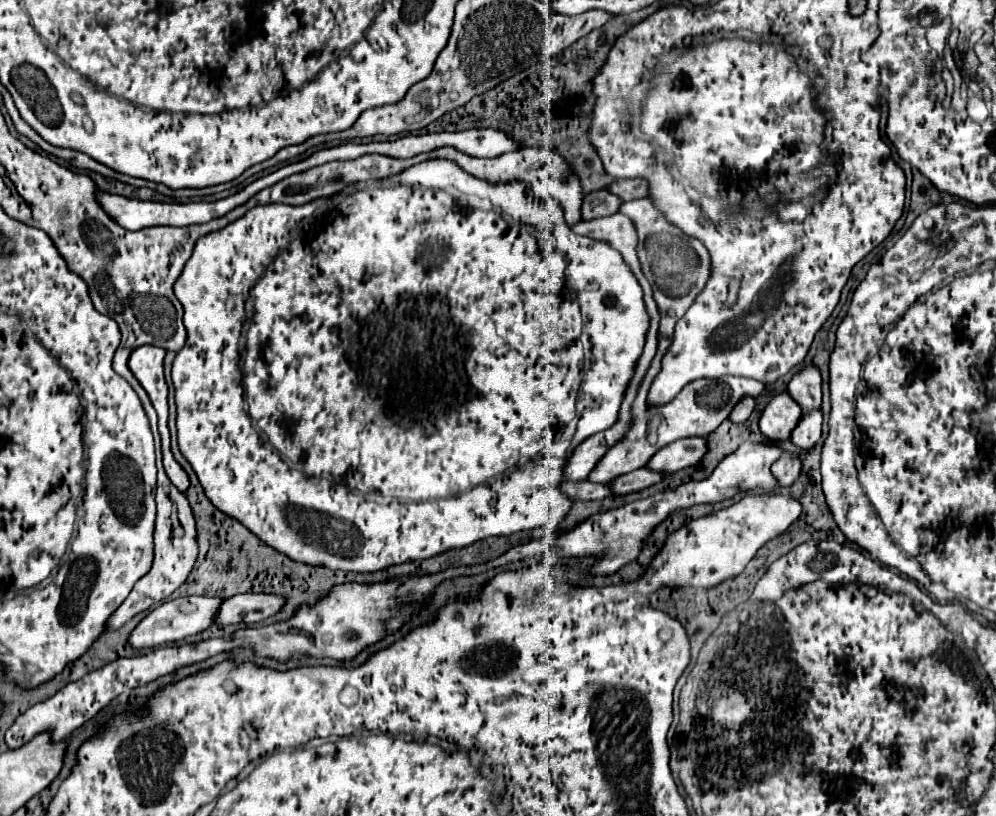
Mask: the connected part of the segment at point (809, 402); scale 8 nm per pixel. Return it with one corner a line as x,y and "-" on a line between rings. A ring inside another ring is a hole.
814,365
804,367
802,371
798,371
790,383
788,383
788,395
800,405
802,413
808,411
816,411
822,405
822,391
820,391
820,371

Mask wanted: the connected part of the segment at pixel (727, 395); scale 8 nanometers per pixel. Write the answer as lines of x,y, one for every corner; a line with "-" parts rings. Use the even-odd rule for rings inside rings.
720,377
720,379
698,379
688,383
688,387
684,387
684,391
680,391
680,395
676,395
674,401
670,401
664,407
656,407
656,409
648,409
646,407
646,395
638,393
632,405
632,423
630,429
626,431
626,435
612,445
606,455
596,463
596,467
590,471
590,475
586,477
586,481
592,483
610,483
614,481
618,475
630,473
634,469
640,469
648,463
648,459
660,451
662,447
666,447
672,441
684,439
684,437
694,437
694,435
708,435
712,433
724,419
728,419
730,411
734,409
734,405
750,395
750,397
758,397
764,391
764,383
748,379
748,377

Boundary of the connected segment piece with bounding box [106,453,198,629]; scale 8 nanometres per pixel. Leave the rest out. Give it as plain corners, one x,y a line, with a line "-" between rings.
158,453
158,483
156,483
156,505
158,505
158,515
156,515
156,527
154,527
154,561
150,571
134,585
132,593
126,597
126,601
112,613
112,619
108,619
106,629
118,629
126,621
130,621
136,613
146,611
150,605
158,605
164,601
174,589
178,589
188,573
192,571
196,563
196,523
192,509
188,505
188,499
184,493
180,493
172,481
166,477
164,467
162,467
162,455

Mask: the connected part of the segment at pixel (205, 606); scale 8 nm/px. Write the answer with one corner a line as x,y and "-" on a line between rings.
196,595
162,603
140,621
140,625
128,637
128,643
132,649
146,649
146,647
158,647
164,643
180,641
188,635
196,635
212,625
212,617
218,611
218,605
220,605
220,599
216,597
210,599
210,597
196,597

